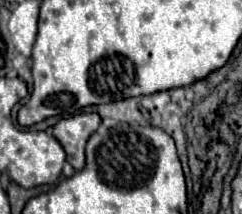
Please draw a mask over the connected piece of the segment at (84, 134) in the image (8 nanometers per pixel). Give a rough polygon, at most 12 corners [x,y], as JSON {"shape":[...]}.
{"shape":[[81,113],[53,127],[75,171],[85,167],[85,143],[101,117]]}

